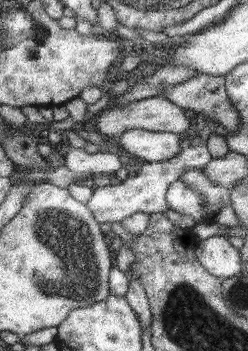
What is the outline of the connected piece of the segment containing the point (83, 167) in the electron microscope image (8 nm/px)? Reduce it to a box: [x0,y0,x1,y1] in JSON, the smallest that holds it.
[64,148,121,175]

